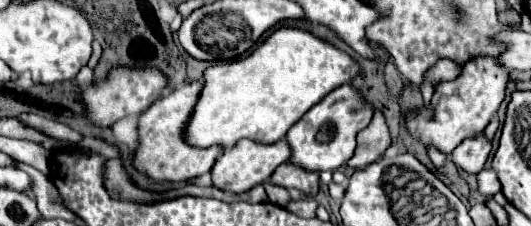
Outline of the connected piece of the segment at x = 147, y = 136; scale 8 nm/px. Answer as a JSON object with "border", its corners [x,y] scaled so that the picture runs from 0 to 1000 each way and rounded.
{"border":[[[354,367],[320,420],[305,429],[301,447],[286,456],[282,482],[275,482],[264,527],[260,527],[260,650],[252,668],[249,739],[275,774],[286,783],[294,810],[339,810],[339,801],[358,801],[365,783],[380,783],[392,765],[407,712],[407,695],[418,677],[414,650],[392,650],[392,659],[369,659],[358,650],[343,624],[339,588],[343,562],[373,438],[373,412],[380,394],[377,367]]]}

